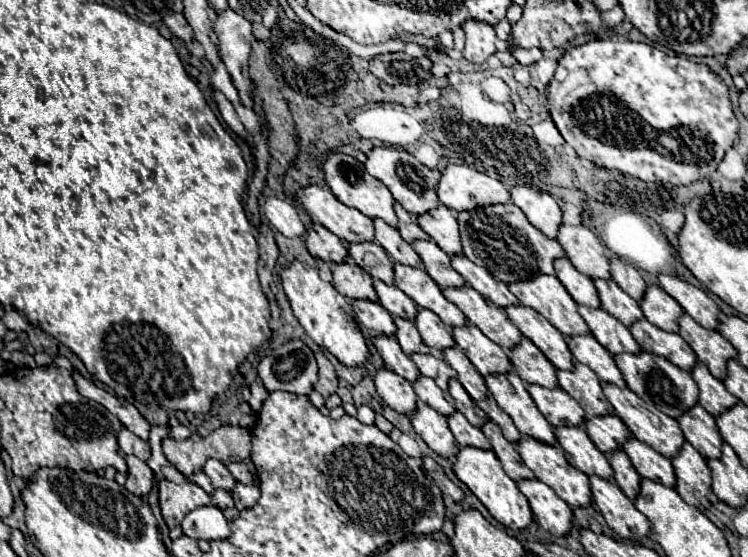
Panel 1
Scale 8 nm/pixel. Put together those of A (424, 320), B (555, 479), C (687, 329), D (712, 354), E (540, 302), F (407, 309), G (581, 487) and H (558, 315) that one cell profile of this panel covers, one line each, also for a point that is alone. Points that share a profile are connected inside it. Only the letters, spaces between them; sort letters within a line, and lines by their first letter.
A
B G
C D
E H
F

